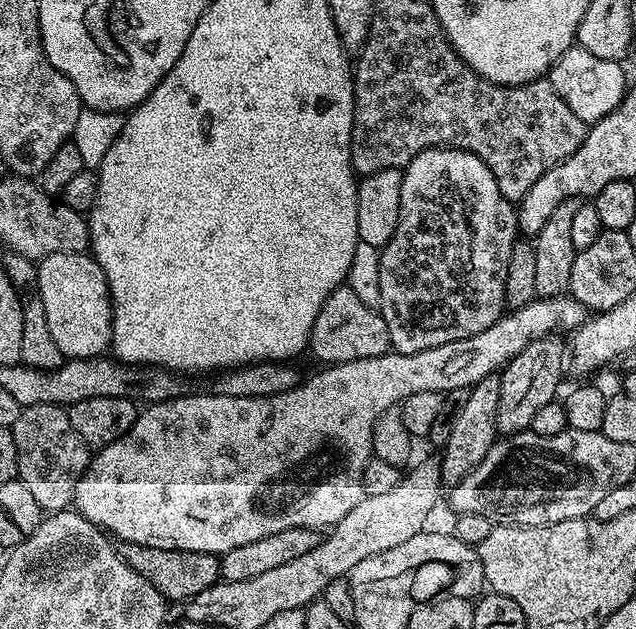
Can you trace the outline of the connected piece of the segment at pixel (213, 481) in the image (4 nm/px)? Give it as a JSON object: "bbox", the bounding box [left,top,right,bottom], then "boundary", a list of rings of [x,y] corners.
{"bbox":[73,295,589,554],"boundary":[[[570,295],[545,296],[530,300],[523,308],[508,311],[499,317],[497,323],[473,334],[469,338],[461,338],[457,342],[445,342],[445,346],[433,346],[433,350],[421,350],[417,354],[401,354],[394,350],[388,350],[384,356],[377,358],[361,358],[357,362],[345,362],[344,364],[332,364],[324,367],[324,372],[316,376],[304,379],[298,386],[288,392],[273,394],[265,398],[229,398],[228,396],[191,396],[184,394],[172,400],[162,400],[160,404],[147,404],[139,413],[139,417],[133,422],[133,426],[117,442],[109,442],[109,446],[98,449],[92,455],[91,463],[87,465],[85,474],[77,482],[75,487],[75,499],[73,501],[74,511],[79,512],[89,522],[112,537],[119,536],[120,541],[128,540],[134,544],[144,544],[154,548],[164,548],[167,552],[214,552],[222,554],[233,550],[233,546],[246,546],[249,542],[257,542],[257,538],[269,538],[269,534],[281,534],[281,530],[293,530],[294,528],[314,528],[316,530],[330,529],[357,502],[363,500],[363,471],[365,466],[373,459],[371,443],[373,442],[373,426],[377,418],[385,410],[402,405],[409,394],[417,394],[421,390],[433,390],[434,392],[448,393],[453,390],[471,389],[481,378],[496,375],[500,370],[506,368],[507,363],[529,342],[533,342],[542,336],[574,333],[589,315],[588,309],[581,302],[572,300]]]}

